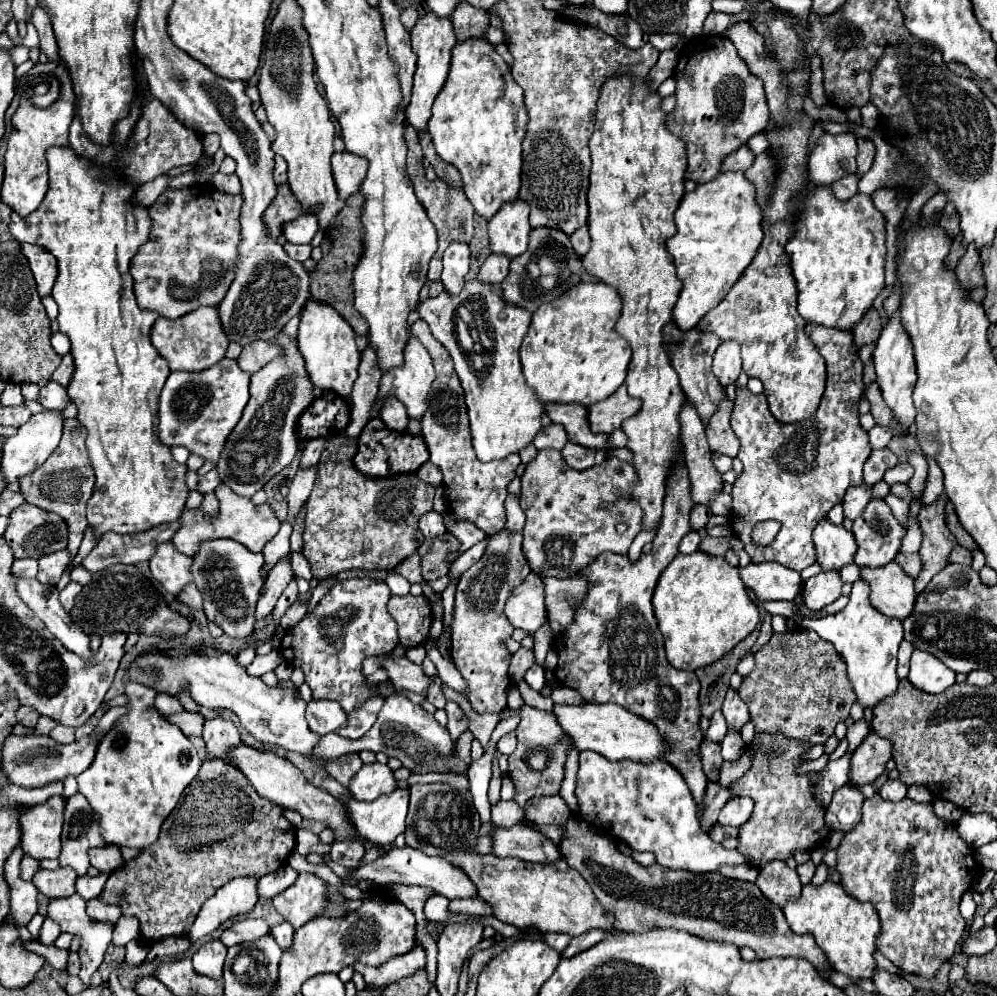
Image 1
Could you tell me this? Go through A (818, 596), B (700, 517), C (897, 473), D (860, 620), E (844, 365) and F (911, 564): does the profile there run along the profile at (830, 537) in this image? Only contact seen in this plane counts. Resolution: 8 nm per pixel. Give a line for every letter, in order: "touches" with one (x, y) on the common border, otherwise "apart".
A: touches (830, 572)
B: apart
C: apart
D: apart
E: touches (812, 540)
F: apart

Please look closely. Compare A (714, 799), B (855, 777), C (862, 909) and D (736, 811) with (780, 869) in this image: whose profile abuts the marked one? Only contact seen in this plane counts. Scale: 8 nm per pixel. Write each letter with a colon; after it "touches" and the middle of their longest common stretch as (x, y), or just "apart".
A: apart
B: apart
C: touches (794, 900)
D: apart

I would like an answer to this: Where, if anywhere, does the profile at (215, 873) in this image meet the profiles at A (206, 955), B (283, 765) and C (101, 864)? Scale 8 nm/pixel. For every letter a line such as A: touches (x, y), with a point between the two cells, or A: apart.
A: apart
B: touches (252, 784)
C: touches (116, 869)

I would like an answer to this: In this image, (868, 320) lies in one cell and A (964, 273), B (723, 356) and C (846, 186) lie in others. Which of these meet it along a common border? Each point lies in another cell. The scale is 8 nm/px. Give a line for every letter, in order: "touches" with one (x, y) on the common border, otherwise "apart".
A: apart
B: apart
C: apart

